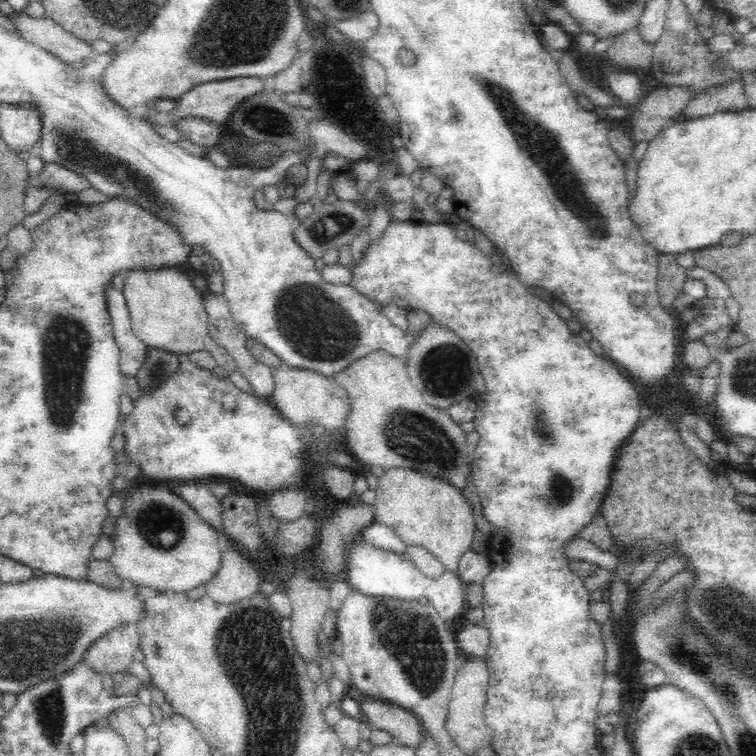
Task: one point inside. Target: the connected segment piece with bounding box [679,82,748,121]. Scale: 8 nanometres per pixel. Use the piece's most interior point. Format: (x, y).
(730, 98)

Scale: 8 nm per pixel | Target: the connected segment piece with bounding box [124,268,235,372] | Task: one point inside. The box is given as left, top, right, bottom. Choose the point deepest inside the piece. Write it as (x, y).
(168, 312)

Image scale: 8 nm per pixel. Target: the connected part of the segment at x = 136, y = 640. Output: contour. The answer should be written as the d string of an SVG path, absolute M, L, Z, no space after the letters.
M136 626L118 628L96 642L84 658L83 664L94 674L128 672L134 662L134 652L140 647L141 631Z

